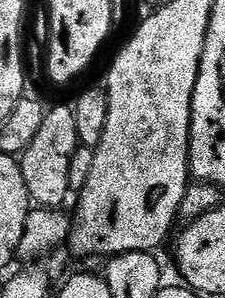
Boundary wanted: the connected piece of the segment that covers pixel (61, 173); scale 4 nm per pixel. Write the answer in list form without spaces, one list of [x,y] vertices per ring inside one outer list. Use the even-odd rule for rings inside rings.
[[[50,105],[35,140],[31,140],[31,148],[27,148],[19,158],[23,168],[23,184],[27,184],[30,203],[41,208],[61,208],[66,205],[64,202],[71,197],[71,156],[75,156],[78,145],[72,105]]]

